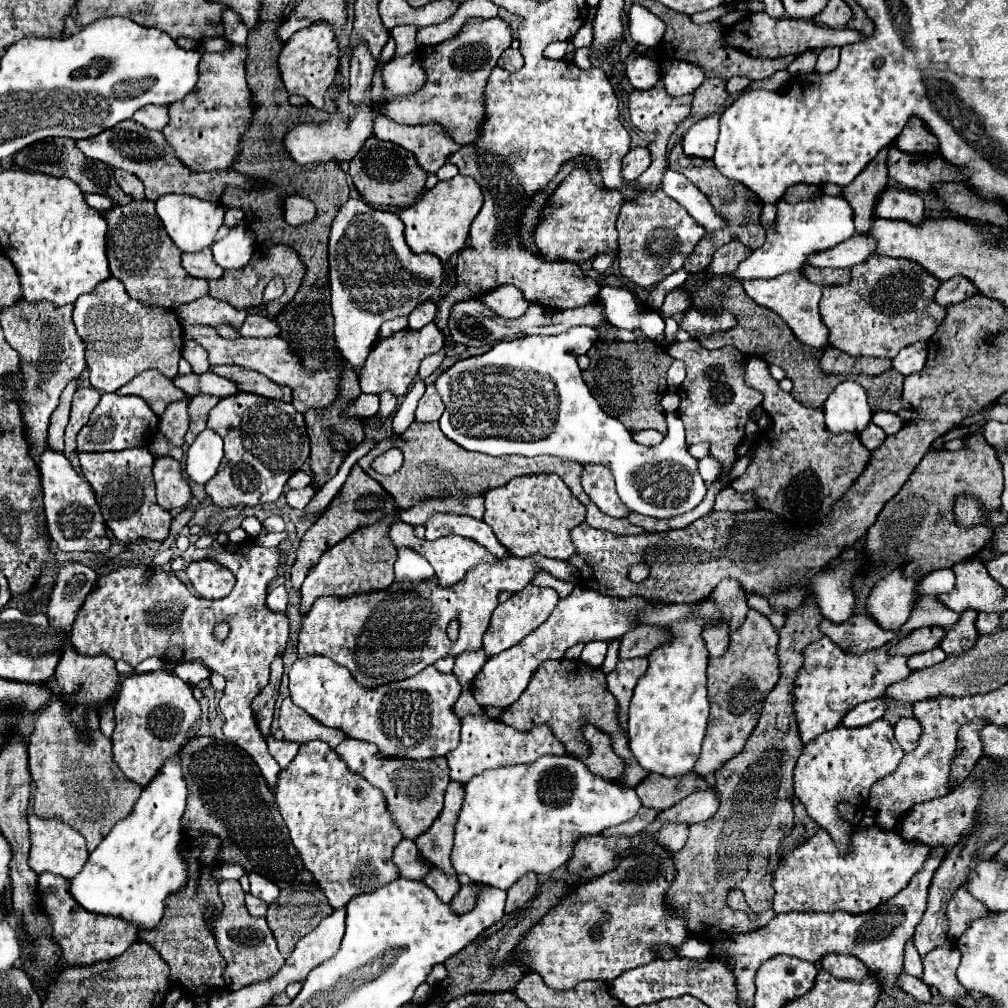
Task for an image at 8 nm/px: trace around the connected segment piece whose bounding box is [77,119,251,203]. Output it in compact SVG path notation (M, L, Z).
M131 119L115 125L113 129L103 131L95 137L77 141L77 147L91 159L99 159L111 167L137 175L145 185L145 199L149 199L149 201L155 201L157 197L167 195L167 193L187 193L197 199L219 203L225 187L243 187L243 191L251 191L251 183L247 183L247 177L239 175L235 169L209 171L209 173L191 171L189 167L185 167L179 161L175 151L171 151L171 145L167 143L167 139L161 131L145 129L143 125L139 125Z

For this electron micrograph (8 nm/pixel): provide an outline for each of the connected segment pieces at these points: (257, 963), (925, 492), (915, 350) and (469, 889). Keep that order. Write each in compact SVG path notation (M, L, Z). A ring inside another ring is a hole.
M223 881L219 883L219 897L223 901L223 909L215 913L215 917L209 917L213 921L211 933L215 935L215 943L219 947L219 953L225 959L223 969L223 981L227 989L243 989L251 983L271 979L285 963L285 957L279 953L277 943L273 939L271 929L267 927L265 919L255 919L247 913L245 907L245 891L241 889L239 881Z
M975 433L971 437L967 437L967 451L929 451L921 463L915 467L915 471L909 475L907 483L901 487L901 491L895 495L895 499L891 499L891 503L887 503L887 507L883 507L883 511L879 513L879 519L875 521L875 525L869 527L867 537L865 537L865 553L871 555L869 557L869 569L865 571L865 575L861 575L855 583L855 587L859 589L859 599L863 601L867 597L867 593L871 591L875 579L887 575L889 571L895 569L895 565L903 559L907 559L909 563L905 565L905 573L907 575L925 575L927 571L935 571L935 569L945 569L945 567L953 567L959 561L971 559L973 555L979 553L979 547L983 547L987 543L987 539L991 537L991 529L977 525L971 529L963 529L959 525L955 525L953 519L953 505L955 499L959 495L975 495L983 507L987 511L991 509L999 509L1001 507L1001 499L999 495L1003 493L1003 471L1001 471L1001 463L995 455L995 451L987 445L985 437L981 433Z
M919 341L899 351L899 355L893 359L893 369L903 375L911 375L915 371L921 371L925 361L927 361L927 345Z
M465 885L465 887L461 887L459 895L455 895L455 899L451 901L451 909L455 913L467 913L475 907L475 903L477 903L477 887Z

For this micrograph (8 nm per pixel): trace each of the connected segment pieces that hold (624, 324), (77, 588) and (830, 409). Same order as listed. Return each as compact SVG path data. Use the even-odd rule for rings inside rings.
M603 287L599 293L603 299L606 319L619 329L642 331L648 338L656 339L664 334L665 323L658 312L642 305L629 289L623 287Z
M65 563L59 567L55 587L51 591L47 615L55 629L65 631L69 637L71 625L83 605L85 597L93 591L97 573L85 563Z
M843 381L825 401L825 425L831 433L861 433L871 421L871 409L863 387Z

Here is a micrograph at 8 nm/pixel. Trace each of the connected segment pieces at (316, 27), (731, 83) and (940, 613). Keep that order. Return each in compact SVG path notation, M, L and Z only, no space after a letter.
M313 23L311 27L297 31L283 45L281 55L277 57L277 63L279 63L281 79L283 79L283 85L287 87L287 91L291 95L305 97L313 107L323 109L325 93L331 87L331 83L339 71L339 63L341 63L339 41L335 37L331 25L329 23Z
M733 77L733 79L727 81L727 93L735 95L735 93L743 91L749 83L751 83L751 79L747 79L747 77Z
M921 597L913 609L909 621L901 629L907 633L921 629L921 627L929 627L929 625L937 625L937 627L947 629L947 627L953 627L957 623L957 619L959 619L959 615L949 611L935 597Z

